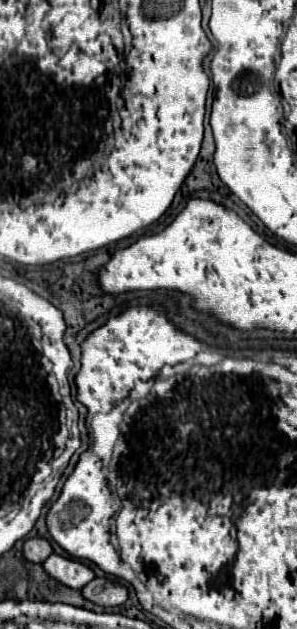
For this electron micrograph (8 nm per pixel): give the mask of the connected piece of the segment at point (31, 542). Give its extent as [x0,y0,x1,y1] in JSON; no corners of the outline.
[23,539,51,563]

